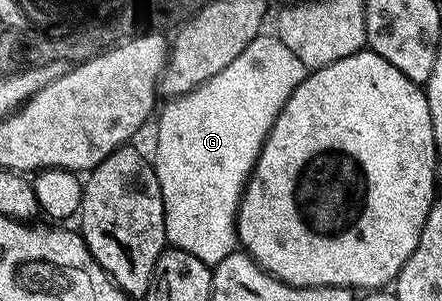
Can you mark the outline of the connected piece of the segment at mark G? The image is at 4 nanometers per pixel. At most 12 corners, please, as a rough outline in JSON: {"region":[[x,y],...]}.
{"region":[[261,32],[161,107],[167,240],[235,253],[245,184],[306,67]]}

